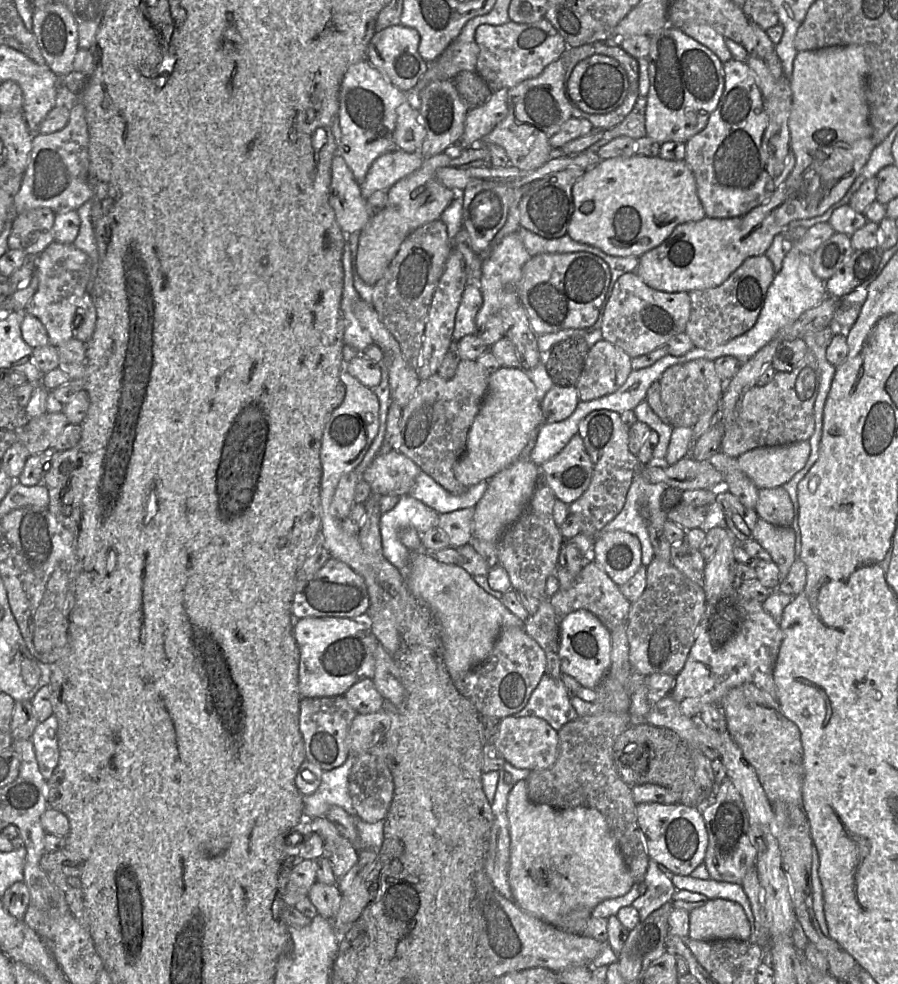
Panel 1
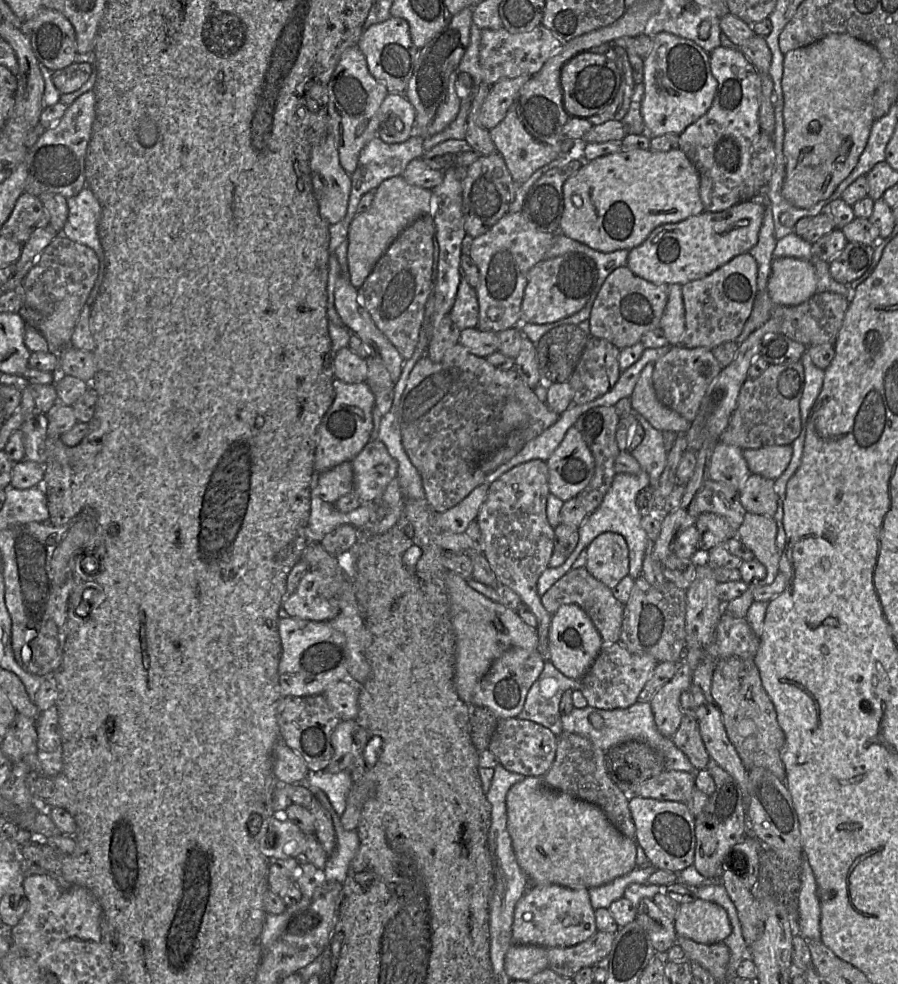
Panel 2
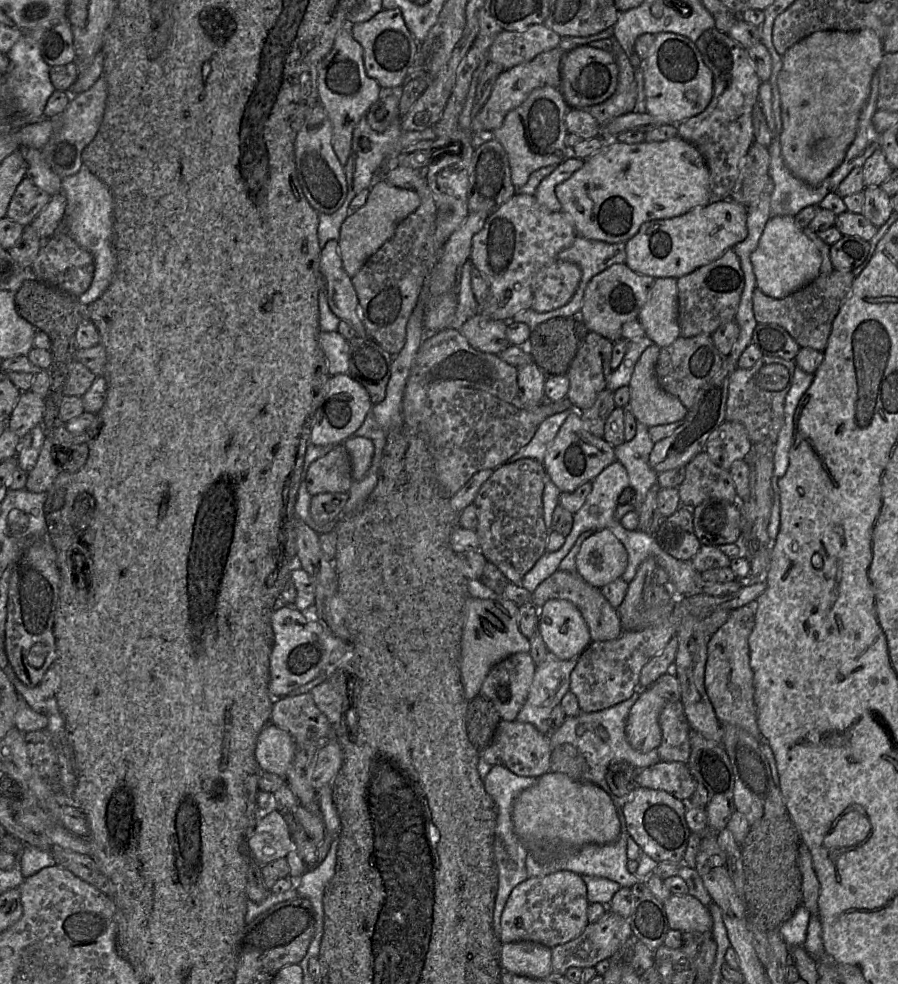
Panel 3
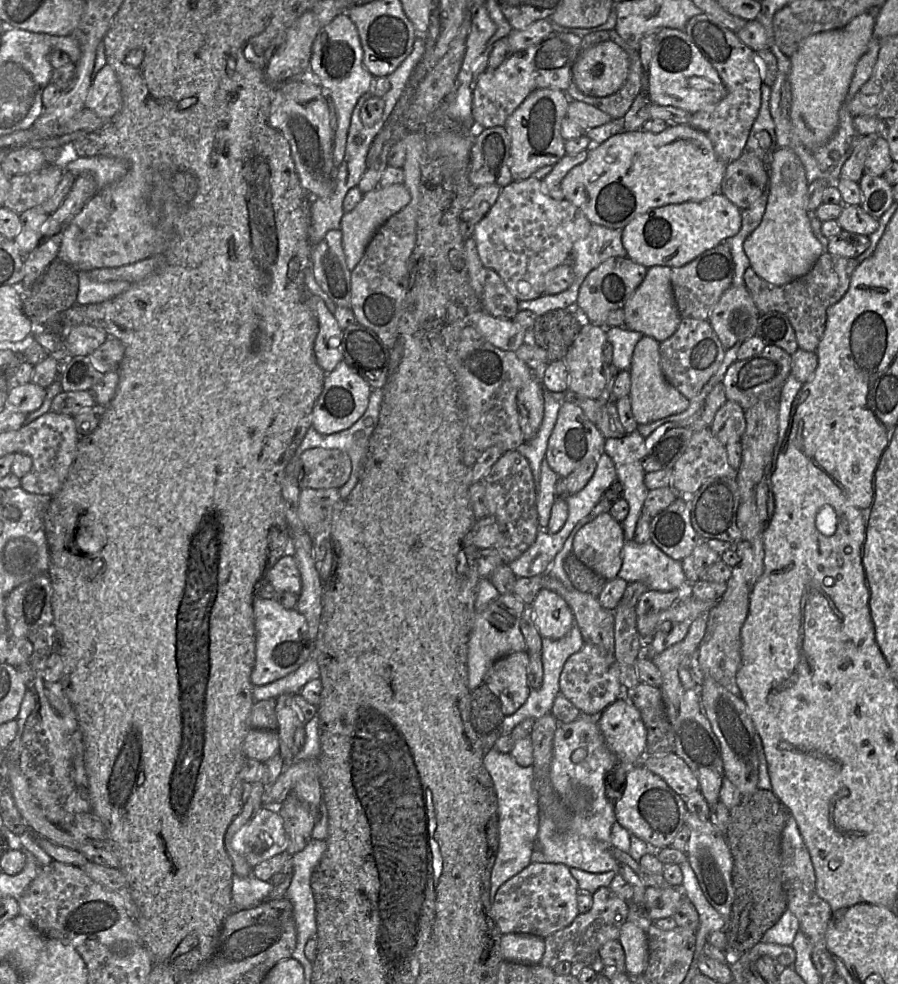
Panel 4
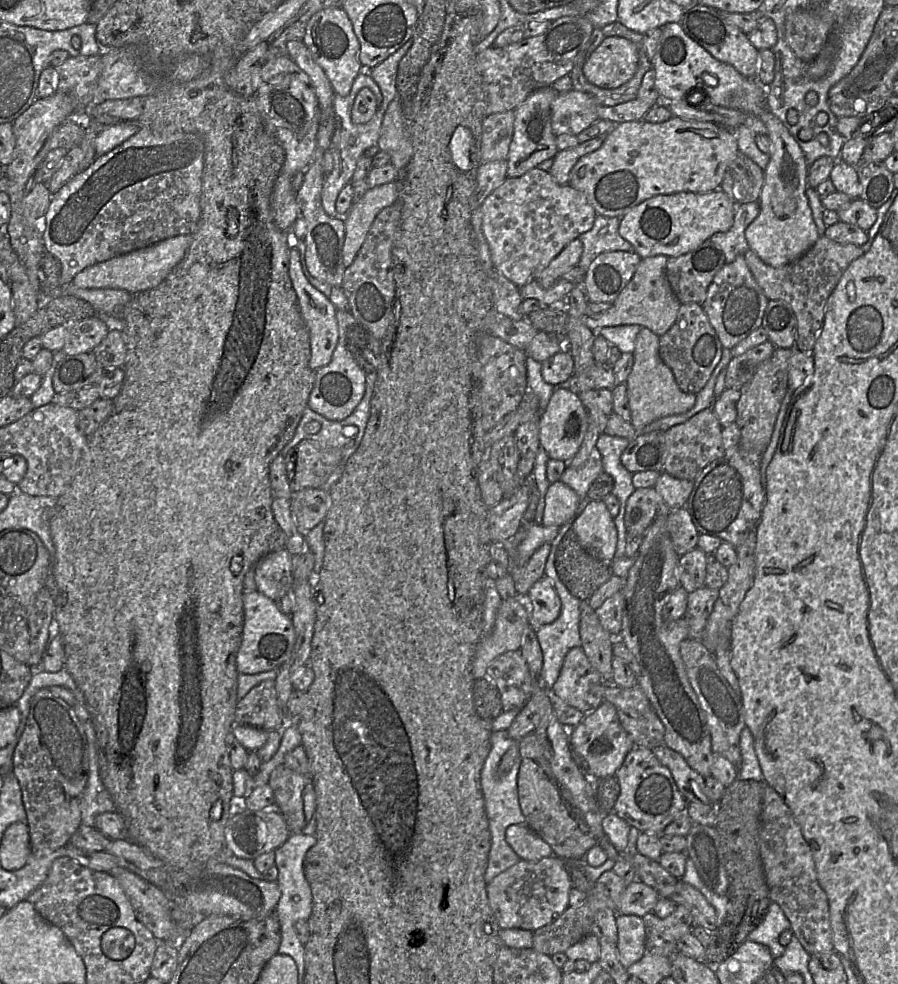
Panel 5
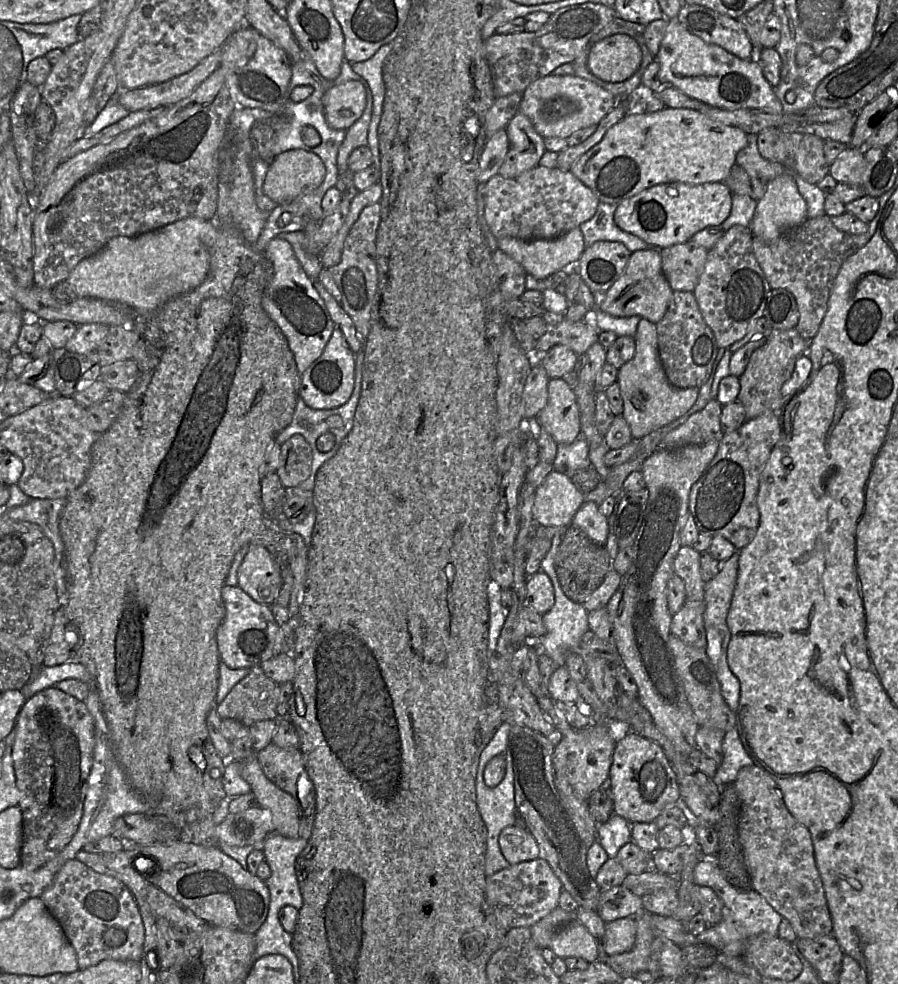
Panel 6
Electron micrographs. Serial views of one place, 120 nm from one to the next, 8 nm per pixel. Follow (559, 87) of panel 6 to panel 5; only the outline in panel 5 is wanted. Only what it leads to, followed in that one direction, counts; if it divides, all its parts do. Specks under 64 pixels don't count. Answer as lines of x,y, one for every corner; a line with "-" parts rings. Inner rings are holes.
574,89
559,93
551,105
551,127
554,135
577,136
599,120
596,99

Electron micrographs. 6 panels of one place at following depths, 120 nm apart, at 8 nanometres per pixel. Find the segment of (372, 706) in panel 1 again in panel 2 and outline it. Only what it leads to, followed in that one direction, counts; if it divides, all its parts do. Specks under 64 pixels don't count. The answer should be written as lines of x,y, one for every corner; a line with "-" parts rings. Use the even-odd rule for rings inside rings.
340,680
328,685
322,695
341,720
356,719
359,695
357,684
349,680

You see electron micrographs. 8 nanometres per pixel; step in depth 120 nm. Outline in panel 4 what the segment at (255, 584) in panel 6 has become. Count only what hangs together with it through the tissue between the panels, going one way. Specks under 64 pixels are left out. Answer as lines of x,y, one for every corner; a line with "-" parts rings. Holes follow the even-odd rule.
282,556
269,569
266,580
276,591
291,592
298,597
301,591
301,574
295,558

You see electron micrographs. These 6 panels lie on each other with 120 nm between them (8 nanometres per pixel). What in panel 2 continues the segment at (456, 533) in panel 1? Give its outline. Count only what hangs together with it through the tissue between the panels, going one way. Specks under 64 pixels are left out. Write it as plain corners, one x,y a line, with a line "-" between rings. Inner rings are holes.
482,483
455,506
444,512
436,512
437,527
441,531
465,532
469,523
477,520
480,507
487,497
488,488
488,484

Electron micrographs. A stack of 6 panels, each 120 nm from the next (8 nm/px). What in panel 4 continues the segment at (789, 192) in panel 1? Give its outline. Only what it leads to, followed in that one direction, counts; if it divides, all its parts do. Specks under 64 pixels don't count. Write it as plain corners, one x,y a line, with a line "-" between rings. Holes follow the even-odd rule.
863,13
840,29
819,32
805,38
789,57
791,88
790,121
795,137
808,149
825,145
839,125
842,107
859,59
867,52
876,17
-
720,192
702,201
668,204
639,215
622,229
622,244
631,260
647,268
656,265
681,267
722,244
725,239
735,236
741,229
741,223
741,210

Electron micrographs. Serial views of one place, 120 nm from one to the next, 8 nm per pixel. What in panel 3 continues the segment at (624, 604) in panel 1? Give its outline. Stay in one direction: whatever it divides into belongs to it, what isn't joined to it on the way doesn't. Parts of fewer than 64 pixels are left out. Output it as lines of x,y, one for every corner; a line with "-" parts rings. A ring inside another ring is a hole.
557,570
544,580
532,594
532,604
538,610
549,600
566,600
571,602
582,614
590,632
592,642
616,640
622,635
618,612
603,596
599,588
587,583
578,573

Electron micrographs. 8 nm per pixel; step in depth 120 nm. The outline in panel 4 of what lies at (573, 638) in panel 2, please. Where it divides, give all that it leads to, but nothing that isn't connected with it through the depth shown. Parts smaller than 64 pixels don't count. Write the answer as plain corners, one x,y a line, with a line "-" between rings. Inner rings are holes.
540,589
530,608
542,638
561,639
576,625
573,612
566,602
548,589

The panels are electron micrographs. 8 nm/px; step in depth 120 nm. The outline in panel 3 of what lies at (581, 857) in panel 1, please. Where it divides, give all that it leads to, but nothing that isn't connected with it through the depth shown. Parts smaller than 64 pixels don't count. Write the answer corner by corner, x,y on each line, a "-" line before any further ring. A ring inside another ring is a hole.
550,770
515,797
512,821
516,835
539,863
550,862
586,844
613,842
621,833
613,799
603,789
592,782
577,781

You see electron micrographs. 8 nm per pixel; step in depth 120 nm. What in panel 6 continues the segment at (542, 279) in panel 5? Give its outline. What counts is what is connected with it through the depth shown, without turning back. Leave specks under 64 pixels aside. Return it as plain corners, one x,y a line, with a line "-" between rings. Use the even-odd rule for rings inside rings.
580,227
551,240
524,241
513,237
497,239
498,248
517,261
538,279
573,266
585,250
585,240

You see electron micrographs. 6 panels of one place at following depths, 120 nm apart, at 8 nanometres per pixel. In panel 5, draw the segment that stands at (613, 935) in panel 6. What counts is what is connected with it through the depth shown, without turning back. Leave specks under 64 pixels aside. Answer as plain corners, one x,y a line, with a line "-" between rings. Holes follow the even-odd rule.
617,914
618,940
616,948
619,961
625,968
640,960
645,950
645,927
642,917

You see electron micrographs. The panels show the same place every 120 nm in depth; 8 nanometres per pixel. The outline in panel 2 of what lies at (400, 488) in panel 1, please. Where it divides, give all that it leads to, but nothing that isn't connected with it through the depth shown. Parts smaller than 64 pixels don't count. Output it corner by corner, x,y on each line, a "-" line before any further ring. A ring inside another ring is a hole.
379,439
370,440
351,461
354,474
354,490
362,502
376,502
384,494
390,482
397,478
397,462

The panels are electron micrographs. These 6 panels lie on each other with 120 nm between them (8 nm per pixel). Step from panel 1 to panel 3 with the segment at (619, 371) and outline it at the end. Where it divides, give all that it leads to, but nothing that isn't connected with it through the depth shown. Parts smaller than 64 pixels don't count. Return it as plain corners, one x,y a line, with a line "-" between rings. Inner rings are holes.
589,331
579,347
567,371
567,397
576,411
590,408
598,394
607,387
612,373
613,344
602,335

